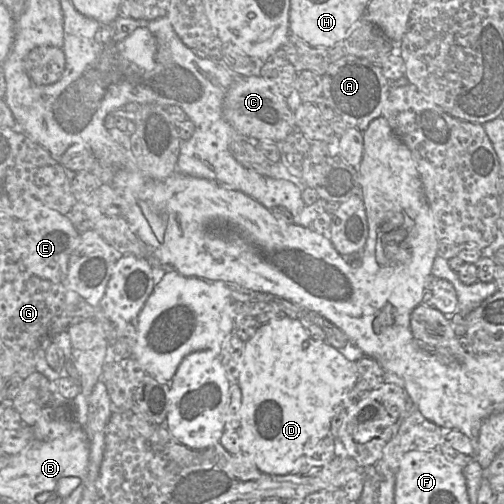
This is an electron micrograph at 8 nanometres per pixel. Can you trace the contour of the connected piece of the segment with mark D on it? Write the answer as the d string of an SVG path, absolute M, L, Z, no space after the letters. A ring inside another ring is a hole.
M290 317L275 318L261 324L254 336L244 344L238 385L242 393L240 408L241 453L259 471L273 475L304 474L325 462L314 458L314 448L330 435L331 421L346 394L361 379L357 361L350 361L325 341L314 340L305 323Z

